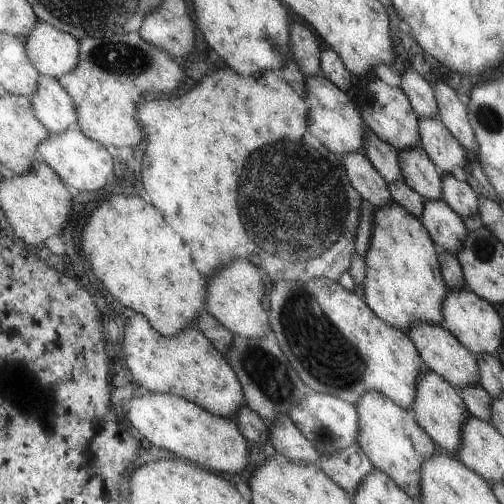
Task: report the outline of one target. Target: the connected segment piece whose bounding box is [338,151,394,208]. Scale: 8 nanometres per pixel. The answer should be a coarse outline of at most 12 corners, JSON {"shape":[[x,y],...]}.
{"shape":[[363,151],[338,160],[372,206],[394,201],[389,184]]}

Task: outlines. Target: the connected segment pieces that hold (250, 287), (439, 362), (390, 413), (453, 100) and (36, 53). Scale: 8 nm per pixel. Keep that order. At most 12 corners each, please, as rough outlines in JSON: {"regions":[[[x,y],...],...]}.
{"regions":[[[248,260],[208,284],[205,309],[234,335],[274,332]],[[442,324],[406,333],[454,388],[480,384],[475,354]],[[370,390],[354,405],[374,468],[421,500],[436,452],[410,409]],[[445,82],[433,86],[438,118],[465,149],[478,150],[467,106]],[[40,20],[26,44],[43,75],[60,78],[82,60],[81,39]]]}

